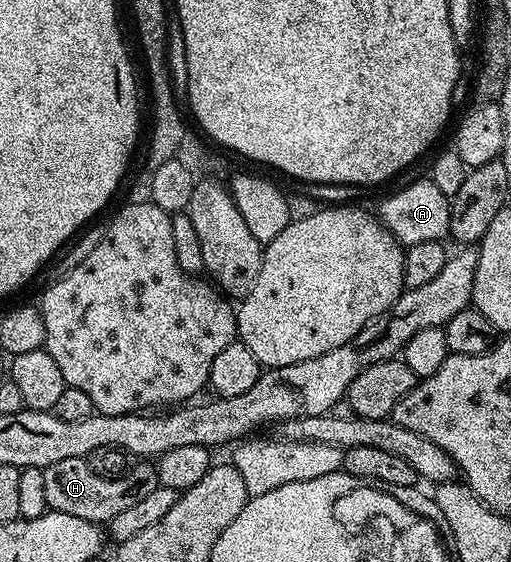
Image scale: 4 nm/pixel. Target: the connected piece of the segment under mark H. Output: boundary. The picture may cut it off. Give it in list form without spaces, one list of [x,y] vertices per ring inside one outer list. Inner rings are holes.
[[[63,458],[42,469],[44,474],[44,502],[47,509],[60,514],[72,514],[76,518],[91,520],[102,526],[116,514],[124,514],[128,506],[136,506],[140,498],[147,496],[156,486],[156,468],[150,462],[138,462],[125,476],[101,476],[92,470],[89,459]]]

